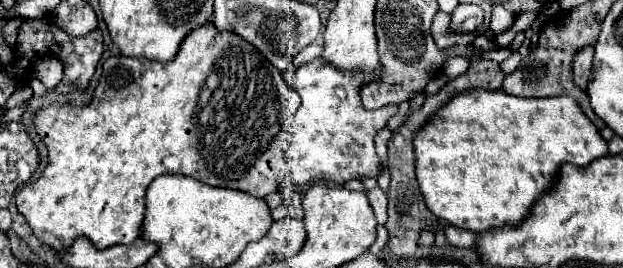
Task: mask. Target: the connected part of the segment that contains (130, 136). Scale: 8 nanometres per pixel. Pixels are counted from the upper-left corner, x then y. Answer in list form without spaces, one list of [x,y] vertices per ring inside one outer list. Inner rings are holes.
[[[212,23],[192,31],[192,35],[188,35],[188,39],[184,39],[176,59],[168,61],[168,63],[150,61],[150,59],[134,59],[134,57],[124,57],[124,55],[108,57],[104,63],[100,81],[92,93],[92,101],[88,105],[50,103],[50,105],[40,107],[36,111],[34,127],[36,127],[36,133],[46,143],[48,165],[44,167],[42,175],[34,183],[20,189],[20,193],[16,195],[16,207],[24,215],[28,225],[32,227],[34,235],[44,245],[52,247],[54,251],[68,251],[70,245],[74,243],[74,239],[80,235],[88,237],[94,243],[94,247],[98,247],[98,249],[106,249],[106,247],[112,247],[116,243],[132,243],[142,233],[142,221],[144,221],[144,211],[146,211],[146,205],[144,205],[146,189],[158,175],[166,175],[166,173],[190,175],[206,185],[230,187],[230,189],[246,191],[254,197],[264,197],[264,195],[276,191],[280,187],[280,183],[288,177],[288,161],[284,157],[284,147],[286,147],[284,135],[288,135],[290,119],[294,117],[298,105],[300,105],[300,97],[288,87],[282,73],[256,47],[252,47],[248,41],[240,39],[238,35],[232,35],[230,31],[218,33]]]

